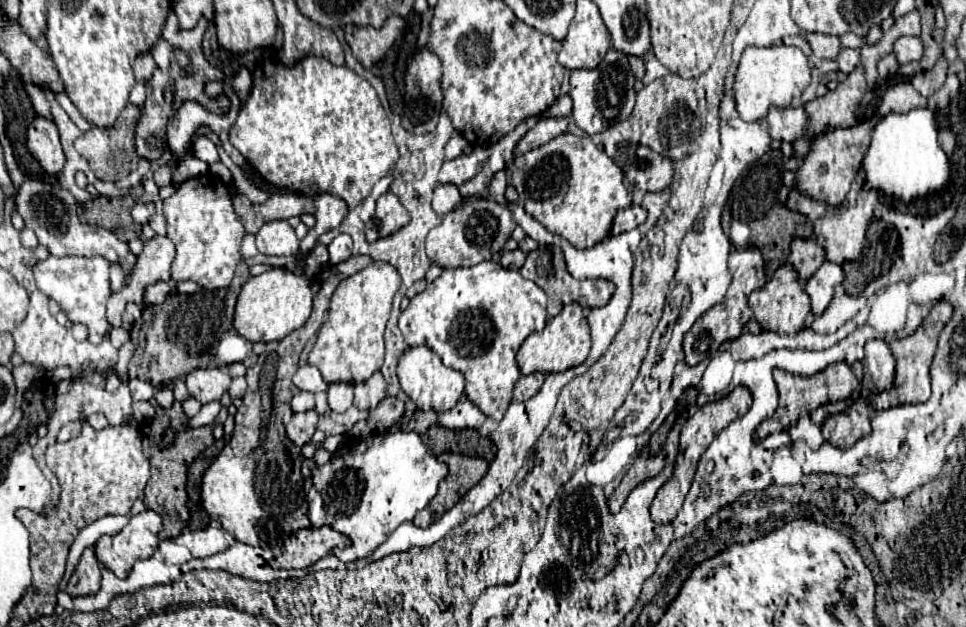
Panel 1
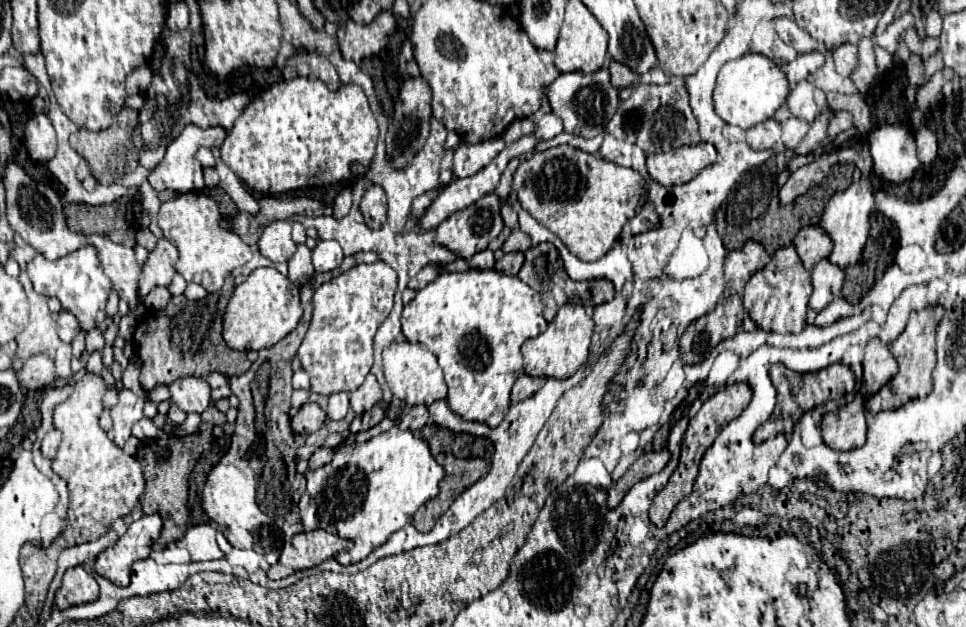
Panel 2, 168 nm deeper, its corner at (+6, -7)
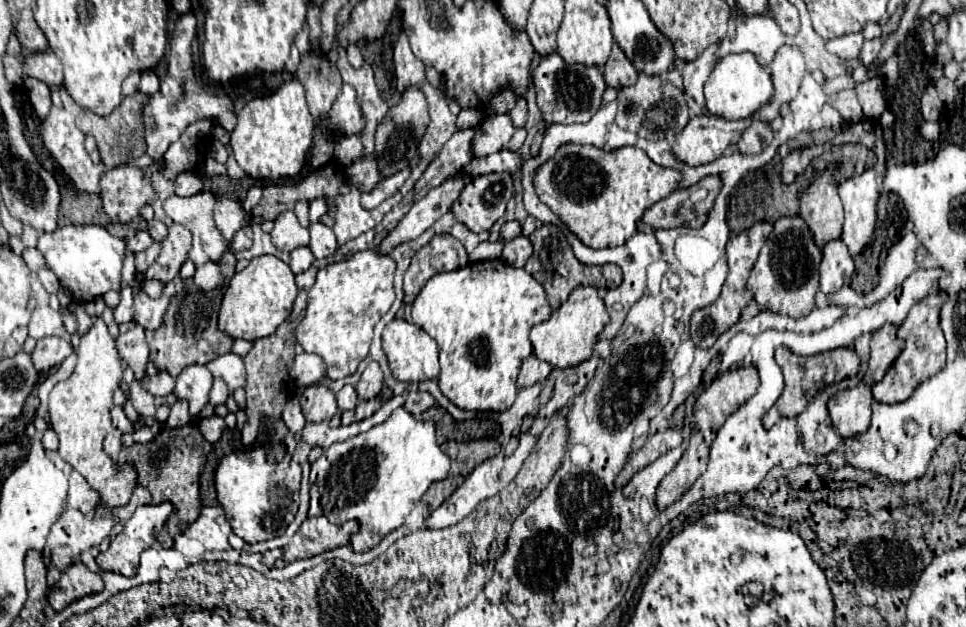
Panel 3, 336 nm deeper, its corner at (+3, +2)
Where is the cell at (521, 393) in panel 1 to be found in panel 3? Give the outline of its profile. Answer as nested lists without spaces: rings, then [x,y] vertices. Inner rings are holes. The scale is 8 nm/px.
[[[531,354],[521,366],[521,374],[517,378],[517,386],[519,388],[529,388],[529,386],[533,386],[537,382],[543,382],[549,376],[549,372],[551,372],[551,364],[543,362],[543,360],[539,360],[537,356]]]

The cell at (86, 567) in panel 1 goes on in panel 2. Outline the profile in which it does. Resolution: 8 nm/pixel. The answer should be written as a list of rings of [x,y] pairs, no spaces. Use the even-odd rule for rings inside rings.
[[[74,567],[66,571],[62,587],[56,591],[56,597],[54,597],[60,609],[82,605],[82,603],[92,603],[96,599],[98,599],[98,583],[82,567]]]

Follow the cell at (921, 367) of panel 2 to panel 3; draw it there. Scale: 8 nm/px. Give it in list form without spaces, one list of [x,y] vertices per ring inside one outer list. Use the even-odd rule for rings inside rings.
[[[937,292],[927,298],[923,298],[919,304],[915,304],[905,318],[905,322],[899,326],[897,336],[905,342],[905,348],[901,356],[893,362],[889,372],[885,374],[879,383],[871,388],[872,396],[877,402],[883,404],[895,404],[895,402],[905,402],[911,392],[931,376],[935,376],[939,370],[945,366],[945,338],[939,326],[939,310],[945,302],[945,294]]]

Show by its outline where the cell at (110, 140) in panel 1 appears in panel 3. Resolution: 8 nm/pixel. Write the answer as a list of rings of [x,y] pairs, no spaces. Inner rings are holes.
[[[133,94],[133,96],[123,98],[121,106],[117,110],[113,110],[105,118],[101,118],[101,116],[89,112],[89,110],[83,110],[77,116],[79,130],[85,136],[93,136],[95,138],[99,154],[101,154],[101,162],[107,168],[117,168],[119,164],[129,164],[129,162],[133,162],[135,156],[145,152],[145,138],[143,138],[143,132],[145,132],[143,128],[145,126],[143,126],[143,120],[141,120],[141,106],[143,106],[143,96]]]

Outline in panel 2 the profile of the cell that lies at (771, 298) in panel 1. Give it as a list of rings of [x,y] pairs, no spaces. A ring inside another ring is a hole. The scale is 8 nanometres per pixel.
[[[790,245],[778,249],[770,263],[752,275],[744,289],[744,305],[758,327],[774,333],[800,333],[800,329],[806,325],[810,293],[810,271],[804,269],[794,245]]]

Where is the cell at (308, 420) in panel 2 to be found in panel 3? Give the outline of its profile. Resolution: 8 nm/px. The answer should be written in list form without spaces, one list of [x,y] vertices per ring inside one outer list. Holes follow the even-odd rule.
[[[307,386],[301,396],[301,408],[307,422],[323,422],[337,412],[335,394],[325,386]]]

